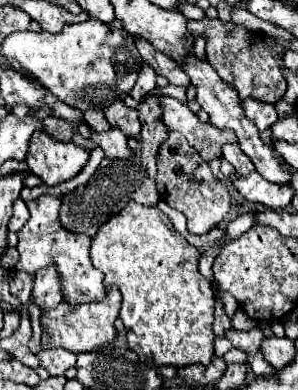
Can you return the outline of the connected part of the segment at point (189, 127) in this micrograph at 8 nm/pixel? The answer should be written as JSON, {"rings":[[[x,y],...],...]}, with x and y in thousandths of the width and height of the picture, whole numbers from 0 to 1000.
{"rings":[[[544,244],[530,249],[530,259],[544,274],[544,315],[570,336],[597,336],[604,346],[617,346],[685,413],[738,403],[738,382],[752,367],[799,367],[799,351],[785,351],[785,341],[725,331],[705,315],[678,315],[664,295],[597,254]]]}

